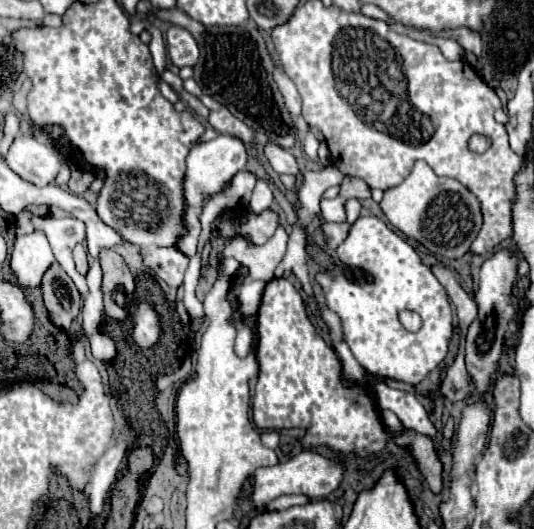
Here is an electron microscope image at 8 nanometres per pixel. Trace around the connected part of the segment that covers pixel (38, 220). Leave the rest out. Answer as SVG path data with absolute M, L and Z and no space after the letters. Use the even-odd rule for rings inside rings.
M34 217L34 227L44 231L46 239L52 243L56 261L64 267L64 271L74 279L82 301L88 297L88 285L86 279L74 269L74 261L72 261L72 247L76 243L80 243L86 235L84 231L84 223L74 219L74 217L66 217L66 219L56 219L56 217Z

